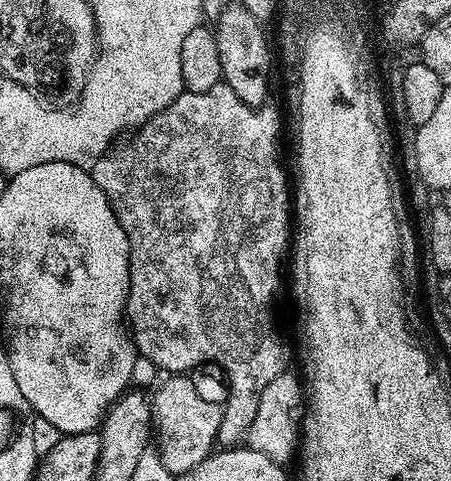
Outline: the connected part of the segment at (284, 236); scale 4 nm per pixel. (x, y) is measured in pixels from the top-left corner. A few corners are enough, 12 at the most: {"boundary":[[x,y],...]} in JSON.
{"boundary":[[184,90],[89,170],[163,374],[288,371],[279,116]]}

